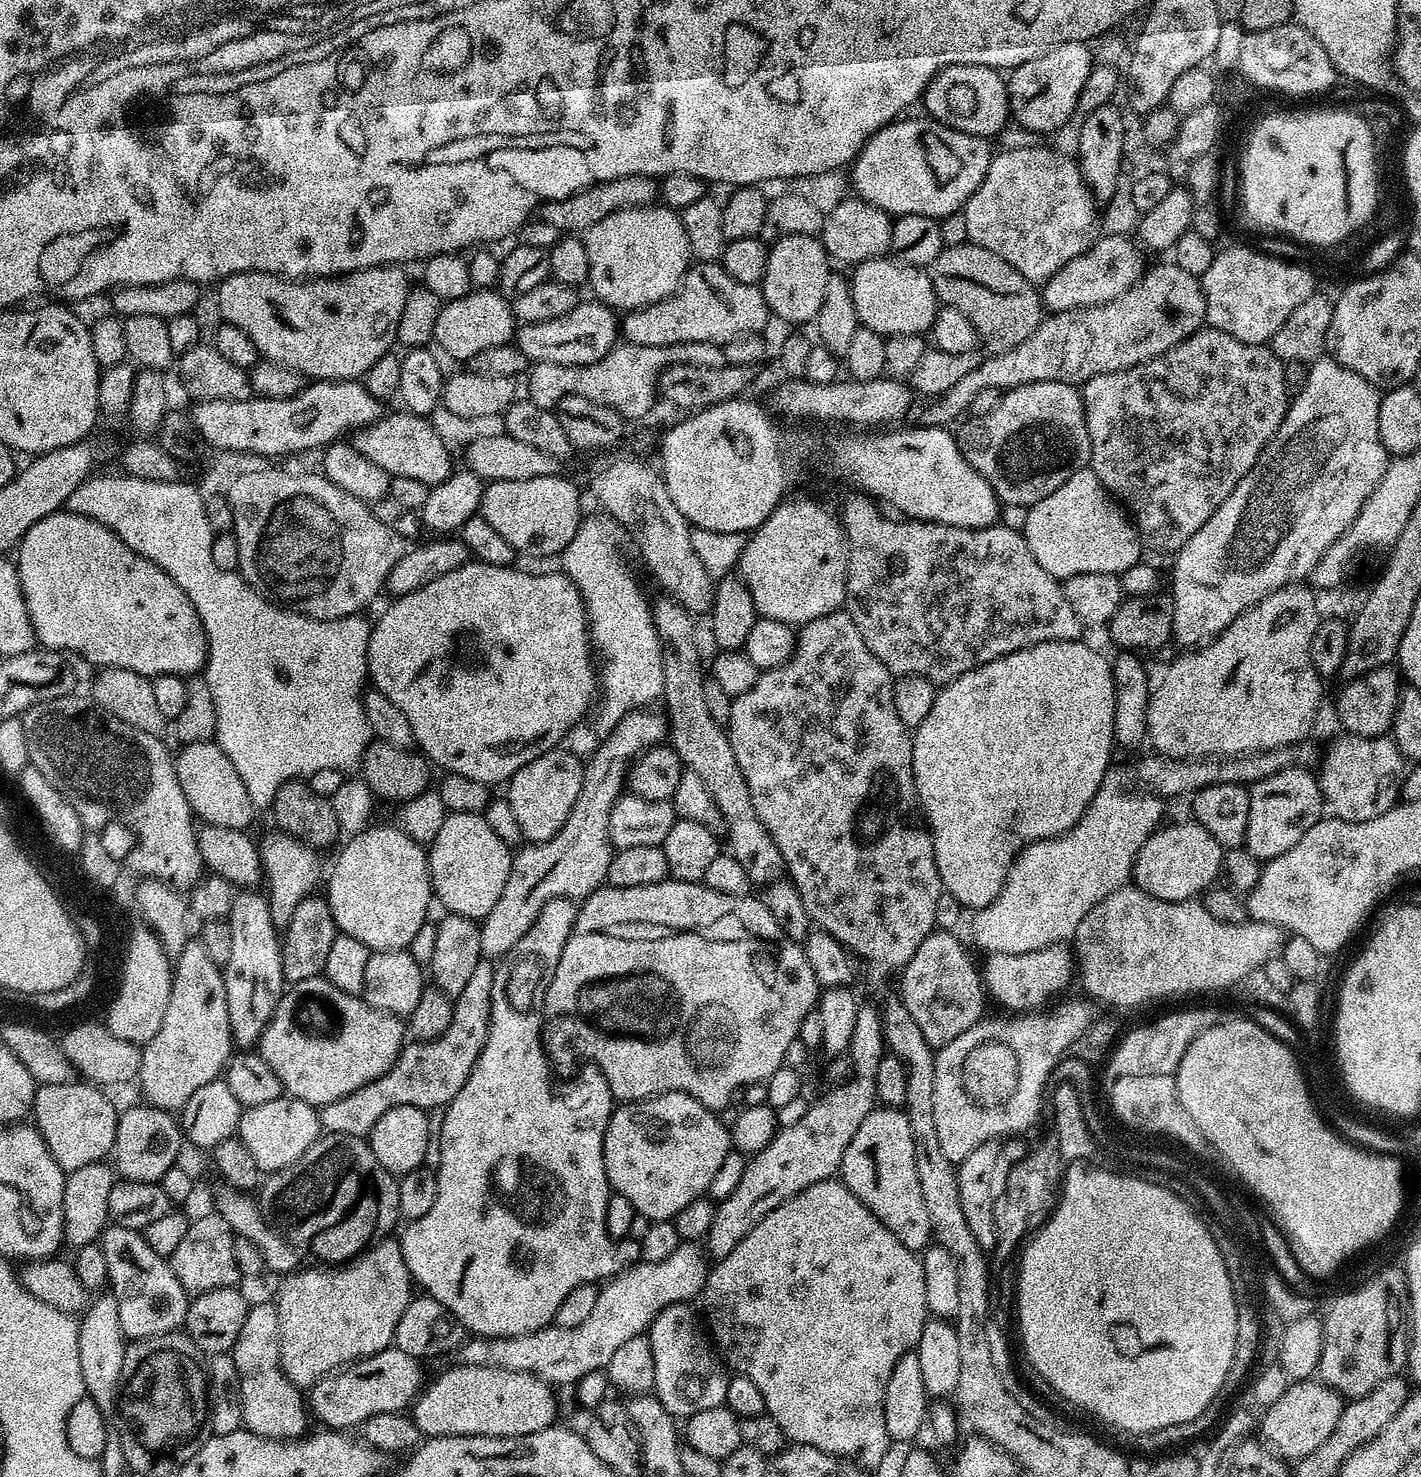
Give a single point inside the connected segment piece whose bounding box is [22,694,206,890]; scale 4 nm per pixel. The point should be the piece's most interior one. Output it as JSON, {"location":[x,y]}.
{"location":[101,766]}

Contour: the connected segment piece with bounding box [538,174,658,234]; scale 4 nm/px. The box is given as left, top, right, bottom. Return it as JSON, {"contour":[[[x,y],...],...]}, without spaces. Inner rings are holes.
{"contour":[[[630,174],[613,180],[601,180],[580,189],[573,196],[564,200],[550,200],[541,203],[538,208],[539,219],[550,222],[550,226],[558,226],[562,234],[583,234],[590,226],[598,226],[602,218],[610,218],[623,208],[646,208],[655,205],[658,200],[658,184],[651,176]]]}

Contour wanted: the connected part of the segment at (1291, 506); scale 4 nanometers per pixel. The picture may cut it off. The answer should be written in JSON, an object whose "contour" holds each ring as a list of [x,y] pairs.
{"contour":[[[1325,354],[1319,360],[1307,365],[1308,377],[1301,392],[1291,397],[1288,411],[1284,414],[1282,426],[1272,435],[1271,442],[1262,450],[1262,454],[1254,462],[1250,471],[1240,479],[1238,486],[1223,500],[1222,503],[1212,511],[1212,516],[1198,529],[1194,535],[1184,543],[1175,553],[1176,565],[1172,568],[1172,589],[1170,595],[1174,602],[1174,626],[1172,635],[1175,643],[1181,644],[1181,649],[1195,650],[1205,644],[1211,644],[1221,632],[1224,632],[1246,610],[1250,610],[1262,598],[1266,598],[1274,590],[1285,588],[1287,584],[1295,584],[1311,577],[1316,569],[1316,563],[1326,554],[1326,550],[1347,528],[1352,527],[1352,523],[1358,518],[1366,498],[1382,482],[1390,463],[1390,457],[1386,446],[1382,446],[1382,438],[1378,434],[1378,410],[1380,409],[1381,393],[1375,384],[1366,382],[1354,370],[1342,366],[1337,360]]]}

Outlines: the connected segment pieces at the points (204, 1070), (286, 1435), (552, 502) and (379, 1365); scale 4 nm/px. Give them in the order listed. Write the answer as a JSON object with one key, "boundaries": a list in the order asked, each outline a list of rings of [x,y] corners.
{"boundaries":[[[[190,938],[175,957],[172,971],[170,999],[158,1033],[146,1045],[140,1055],[137,1083],[144,1094],[145,1103],[164,1111],[181,1109],[190,1095],[207,1082],[217,1079],[231,1059],[234,1050],[232,1028],[229,1026],[229,1010],[226,1007],[226,990],[221,967],[212,962],[210,954],[198,938]]],[[[253,1303],[246,1314],[246,1322],[242,1322],[242,1330],[238,1334],[238,1342],[233,1346],[230,1355],[234,1358],[234,1366],[238,1366],[238,1378],[242,1386],[243,1427],[249,1432],[265,1436],[271,1440],[295,1440],[307,1433],[310,1412],[301,1389],[288,1381],[288,1376],[280,1368],[280,1331],[278,1330],[278,1310],[275,1303]]],[[[563,475],[547,476],[546,478],[526,478],[526,482],[491,482],[485,487],[484,497],[480,503],[479,515],[486,518],[486,522],[490,522],[490,526],[494,526],[494,530],[498,530],[498,534],[502,534],[502,538],[506,538],[506,542],[510,542],[510,546],[516,548],[517,553],[528,556],[556,556],[559,557],[563,553],[564,547],[570,542],[570,538],[574,538],[574,534],[578,530],[582,519],[582,511],[580,512],[580,492],[571,484],[570,481],[564,480]]],[[[389,1346],[383,1348],[378,1354],[367,1356],[365,1360],[357,1360],[330,1376],[323,1376],[316,1381],[310,1389],[310,1412],[313,1417],[321,1420],[323,1427],[328,1430],[352,1430],[355,1426],[363,1426],[366,1418],[374,1418],[374,1414],[383,1412],[404,1412],[420,1395],[425,1387],[424,1372],[420,1369],[421,1361],[417,1357],[406,1354],[401,1348]]]]}

